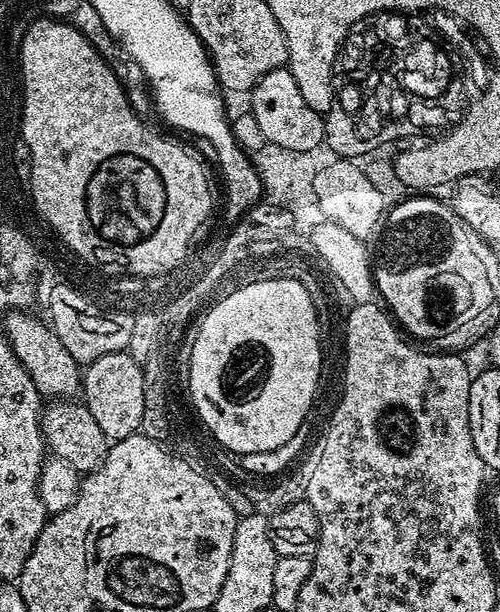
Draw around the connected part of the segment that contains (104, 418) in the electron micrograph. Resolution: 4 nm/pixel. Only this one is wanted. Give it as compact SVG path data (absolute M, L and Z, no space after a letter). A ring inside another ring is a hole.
M127 350L106 353L106 357L98 357L93 363L87 364L82 375L82 403L88 407L91 416L98 421L108 440L125 439L140 431L142 413L146 405L146 389L144 388L144 368L141 360L129 354Z

